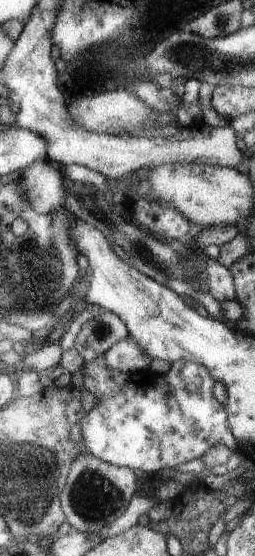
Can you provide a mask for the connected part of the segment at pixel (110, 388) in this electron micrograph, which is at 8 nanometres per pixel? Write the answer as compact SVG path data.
M101 355L86 362L80 371L84 371L83 388L99 401L80 422L80 438L88 452L97 458L120 467L141 470L146 476L153 477L163 468L175 468L193 458L200 458L215 443L223 443L235 452L235 440L226 421L226 408L213 398L211 386L214 380L204 366L196 362L177 360L163 374L146 371L120 373L106 363L105 355Z

